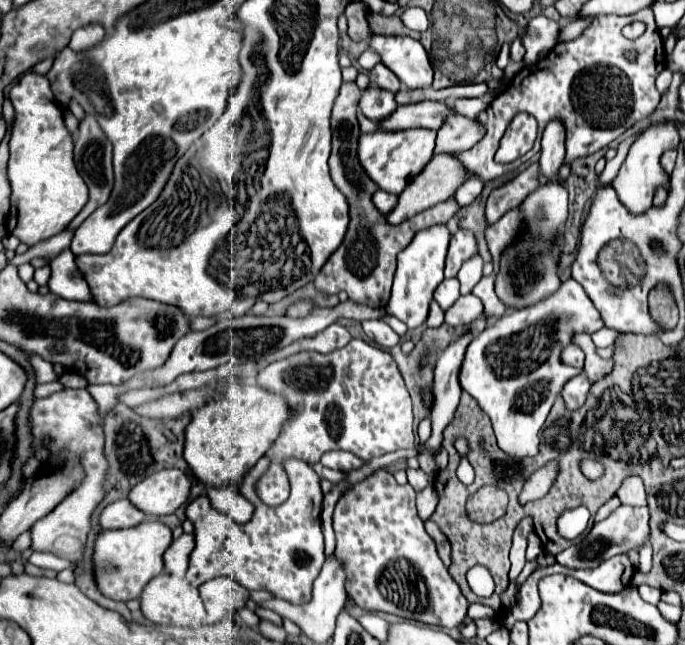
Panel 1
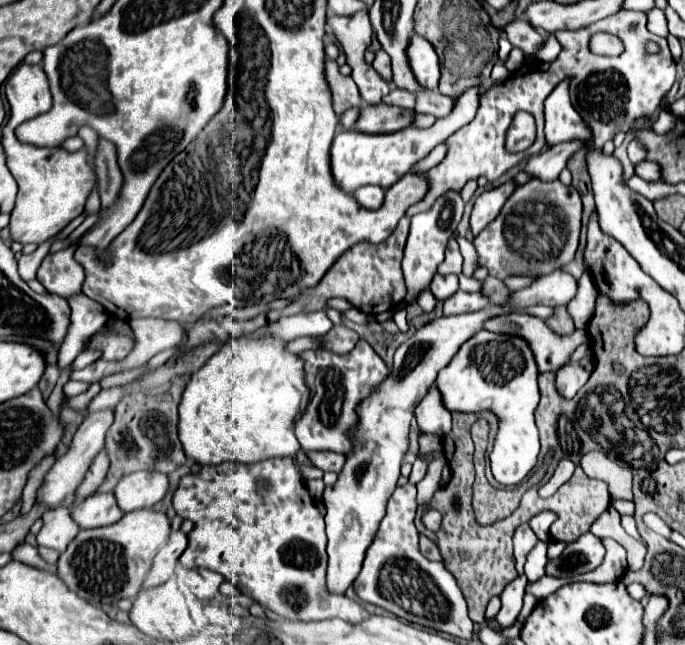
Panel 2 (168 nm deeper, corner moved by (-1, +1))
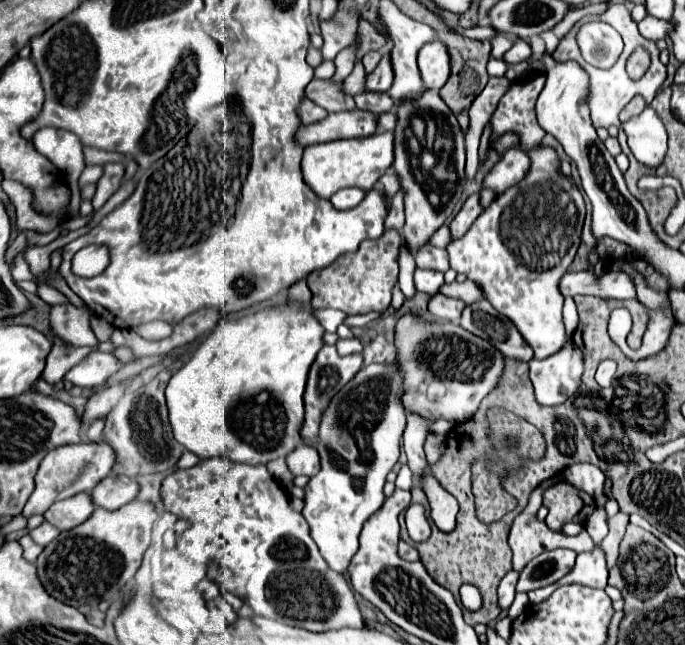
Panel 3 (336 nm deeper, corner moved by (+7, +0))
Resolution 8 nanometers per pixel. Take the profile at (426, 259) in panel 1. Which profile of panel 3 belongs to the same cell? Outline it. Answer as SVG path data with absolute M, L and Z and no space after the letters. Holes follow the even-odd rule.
M422 90L414 98L406 98L396 104L396 128L394 128L394 162L392 168L398 176L400 190L404 192L404 208L406 208L406 224L402 228L402 236L412 246L414 250L424 246L430 236L434 234L436 228L440 228L446 218L452 214L460 194L462 194L462 184L466 180L464 174L464 164L466 164L466 154L464 154L464 134L460 130L460 124L452 110L444 104L440 94L436 90Z

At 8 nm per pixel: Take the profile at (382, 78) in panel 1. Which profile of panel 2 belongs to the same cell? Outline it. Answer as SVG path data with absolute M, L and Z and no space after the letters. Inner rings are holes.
M376 51L376 59L372 63L372 67L376 67L376 71L388 81L392 83L392 69L390 69L390 57L384 51Z

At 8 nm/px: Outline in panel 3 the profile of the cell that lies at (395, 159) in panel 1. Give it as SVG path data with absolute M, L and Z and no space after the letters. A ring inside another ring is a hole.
M378 132L364 138L332 140L322 144L312 144L304 148L302 154L302 178L320 196L330 198L340 188L356 186L370 190L380 176L392 166L392 132Z

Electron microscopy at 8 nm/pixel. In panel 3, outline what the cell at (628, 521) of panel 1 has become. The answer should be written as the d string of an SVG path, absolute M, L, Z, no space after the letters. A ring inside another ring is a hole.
M564 548L550 550L536 556L520 572L516 592L530 592L558 582L574 566L574 560L576 560L576 552L564 550Z

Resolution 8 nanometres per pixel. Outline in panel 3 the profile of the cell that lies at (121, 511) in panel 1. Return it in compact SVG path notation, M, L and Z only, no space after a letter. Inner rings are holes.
M76 494L72 498L52 504L52 508L48 508L44 512L44 518L58 530L72 530L74 526L78 526L80 522L90 518L92 510L94 510L94 506L92 506L92 500L88 498L88 494Z

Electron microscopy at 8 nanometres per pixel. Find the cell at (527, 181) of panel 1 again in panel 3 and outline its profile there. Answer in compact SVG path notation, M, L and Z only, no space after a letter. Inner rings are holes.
M472 194L472 196L468 196L468 200L464 202L464 206L460 208L460 212L454 216L454 220L450 222L450 236L452 236L452 240L454 238L460 238L466 230L468 230L468 226L480 216L480 212L482 212L482 208L480 208L480 202L478 202L478 194Z

